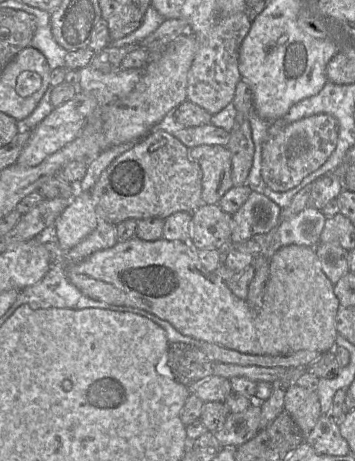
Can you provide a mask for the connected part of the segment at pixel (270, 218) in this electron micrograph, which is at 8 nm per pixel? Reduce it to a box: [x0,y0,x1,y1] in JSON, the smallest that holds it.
[231,189,283,243]

